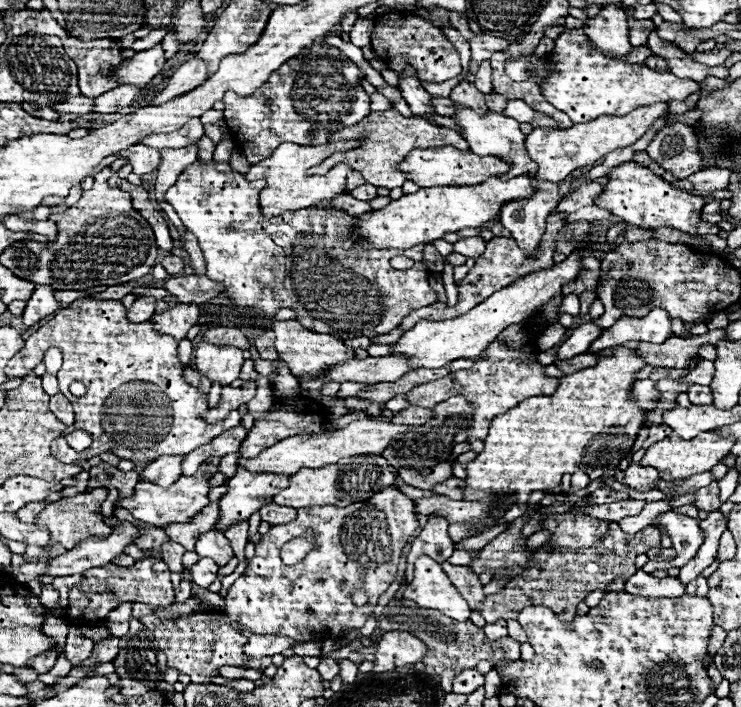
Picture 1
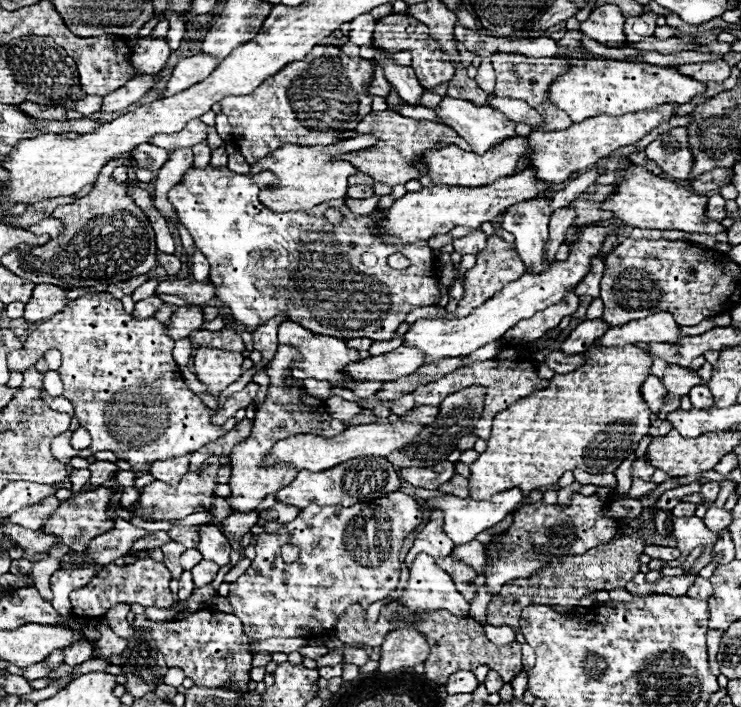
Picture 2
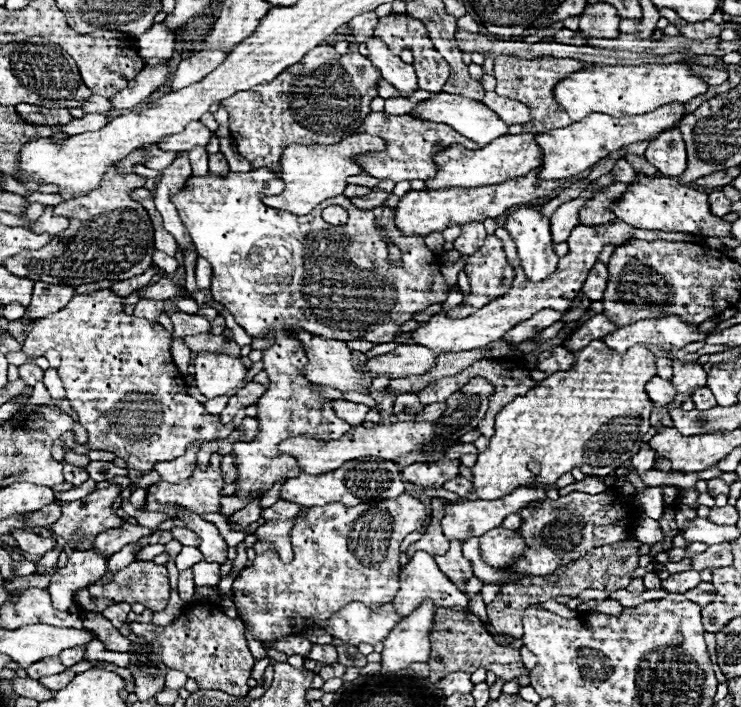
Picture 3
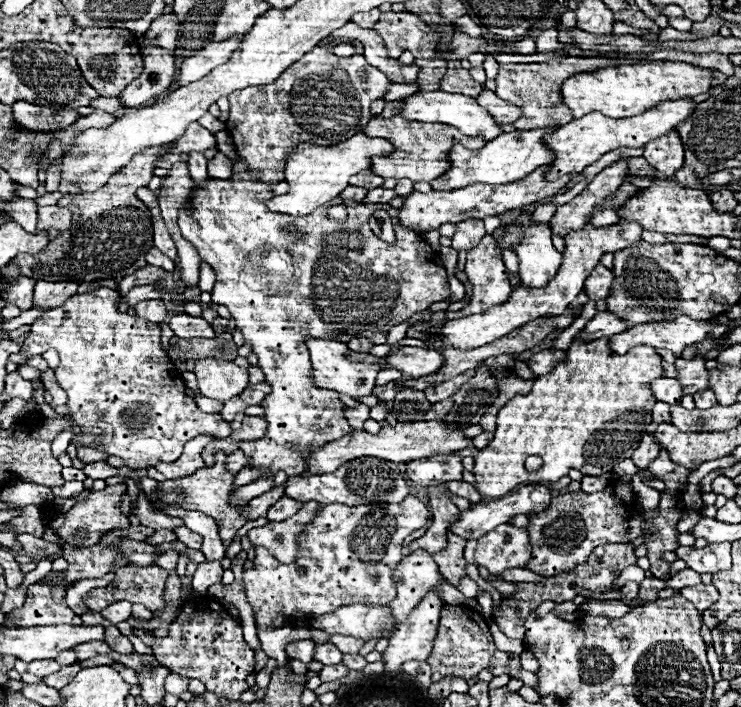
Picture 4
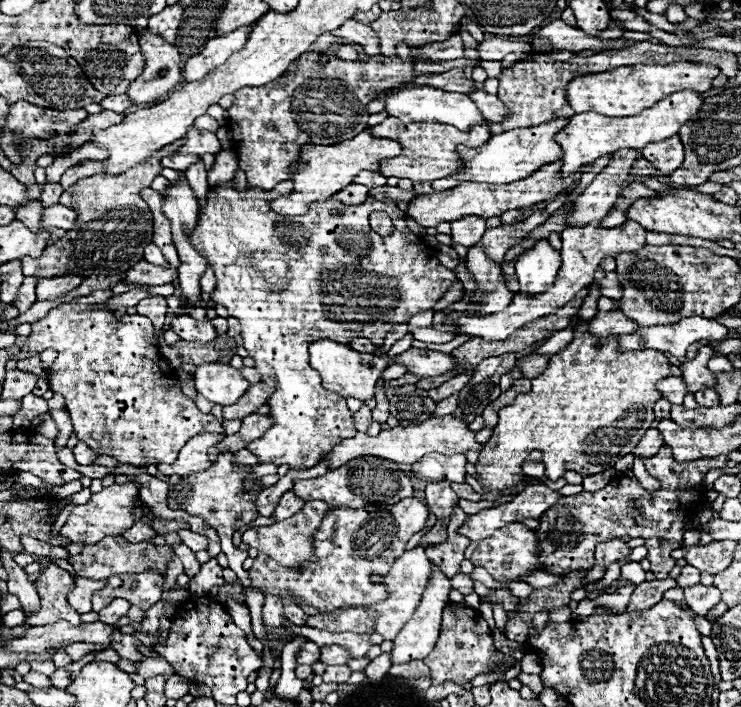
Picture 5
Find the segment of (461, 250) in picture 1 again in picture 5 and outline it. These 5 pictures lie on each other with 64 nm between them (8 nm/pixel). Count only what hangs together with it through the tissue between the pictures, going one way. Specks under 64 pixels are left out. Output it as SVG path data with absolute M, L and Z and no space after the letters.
M464 216L464 220L456 220L456 224L452 224L452 240L454 244L470 248L480 242L484 230L486 230L484 220L480 220L478 216Z

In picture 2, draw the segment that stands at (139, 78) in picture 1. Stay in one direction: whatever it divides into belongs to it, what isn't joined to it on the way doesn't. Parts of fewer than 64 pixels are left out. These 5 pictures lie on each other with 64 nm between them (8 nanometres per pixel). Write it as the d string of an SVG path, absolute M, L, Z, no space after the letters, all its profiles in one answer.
M138 38L134 46L130 64L134 66L134 76L152 76L158 74L170 56L170 48L164 38Z

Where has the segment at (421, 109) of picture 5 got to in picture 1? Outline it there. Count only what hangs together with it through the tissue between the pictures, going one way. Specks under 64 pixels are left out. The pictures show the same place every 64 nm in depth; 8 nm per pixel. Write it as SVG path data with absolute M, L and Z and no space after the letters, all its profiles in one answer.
M460 104L456 106L454 120L462 124L464 138L470 144L470 150L474 154L478 154L478 156L498 156L498 158L502 158L504 162L510 164L510 172L500 180L510 180L514 176L534 174L536 172L536 162L530 160L530 156L528 156L528 152L524 148L526 136L520 132L520 122L516 122L516 120L508 118L508 116L502 116L502 114L494 114L494 112L488 112L486 116L480 116L474 110L464 108Z

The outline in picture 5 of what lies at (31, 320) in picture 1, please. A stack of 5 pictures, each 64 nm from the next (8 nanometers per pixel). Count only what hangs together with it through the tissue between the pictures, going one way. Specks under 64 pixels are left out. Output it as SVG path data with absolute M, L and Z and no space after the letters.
M58 276L52 280L38 280L36 286L36 300L56 300L62 298L66 292L72 292L82 284L80 276Z

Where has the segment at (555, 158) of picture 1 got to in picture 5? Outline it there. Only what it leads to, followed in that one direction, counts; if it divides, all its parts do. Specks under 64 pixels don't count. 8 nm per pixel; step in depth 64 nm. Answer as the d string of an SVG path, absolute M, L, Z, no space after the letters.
M676 92L672 96L666 96L652 108L646 108L638 116L626 116L626 118L610 118L596 112L584 112L570 118L570 122L554 136L558 146L562 148L562 168L560 176L568 176L572 172L578 172L580 166L592 164L600 156L612 154L622 148L642 150L650 142L660 142L668 136L678 134L678 128L686 124L702 106L702 98L696 92Z

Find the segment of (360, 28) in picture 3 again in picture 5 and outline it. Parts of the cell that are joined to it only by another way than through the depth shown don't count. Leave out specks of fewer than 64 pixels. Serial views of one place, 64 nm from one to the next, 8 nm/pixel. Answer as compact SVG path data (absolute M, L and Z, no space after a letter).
M374 4L368 12L356 12L356 20L358 22L362 22L362 24L372 24L378 16L380 16L380 8L378 8L378 4Z

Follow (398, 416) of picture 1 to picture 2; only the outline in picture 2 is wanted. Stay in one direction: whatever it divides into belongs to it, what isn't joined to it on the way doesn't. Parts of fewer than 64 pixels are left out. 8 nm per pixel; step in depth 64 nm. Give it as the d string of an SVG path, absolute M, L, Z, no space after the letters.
M416 406L406 416L400 416L398 420L410 422L410 424L428 426L428 424L432 424L436 420L436 416L438 416L438 408L436 406Z

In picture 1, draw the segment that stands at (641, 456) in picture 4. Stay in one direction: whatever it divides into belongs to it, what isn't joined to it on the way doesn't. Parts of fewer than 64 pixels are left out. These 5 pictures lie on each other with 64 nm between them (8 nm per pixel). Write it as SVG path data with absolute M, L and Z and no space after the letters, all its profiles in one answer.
M630 464L628 470L624 472L624 484L638 492L654 490L658 480L660 478L658 478L656 468L640 468L640 464Z

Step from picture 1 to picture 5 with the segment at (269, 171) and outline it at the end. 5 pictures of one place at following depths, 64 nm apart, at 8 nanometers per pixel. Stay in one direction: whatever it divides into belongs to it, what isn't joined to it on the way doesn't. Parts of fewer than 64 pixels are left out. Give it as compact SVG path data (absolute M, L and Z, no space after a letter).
M368 130L356 134L350 140L344 140L340 144L334 144L334 146L302 144L300 146L300 162L302 162L302 168L296 168L292 172L292 176L290 176L290 180L294 182L292 194L290 196L280 196L280 198L272 200L270 206L272 206L274 212L278 212L282 216L302 216L304 212L308 212L310 204L324 202L324 200L332 198L336 192L344 190L348 184L352 184L354 176L360 170L378 172L380 160L400 156L400 152L402 152L400 144L396 144L394 140L388 140L388 138L374 138Z

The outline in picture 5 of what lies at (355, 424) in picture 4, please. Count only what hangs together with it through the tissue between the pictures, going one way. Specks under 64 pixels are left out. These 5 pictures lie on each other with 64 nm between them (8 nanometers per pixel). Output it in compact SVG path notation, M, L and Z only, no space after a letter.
M362 404L362 408L358 412L352 414L354 418L354 424L356 424L356 430L358 432L366 432L368 430L368 424L372 422L372 416L370 416L370 408L366 404Z

